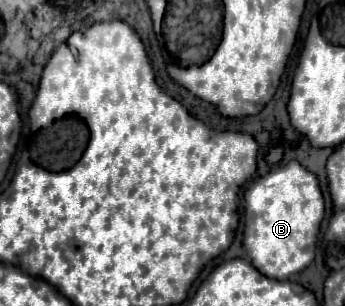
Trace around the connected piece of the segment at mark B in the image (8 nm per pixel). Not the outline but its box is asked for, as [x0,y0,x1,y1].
[244,160,324,280]

